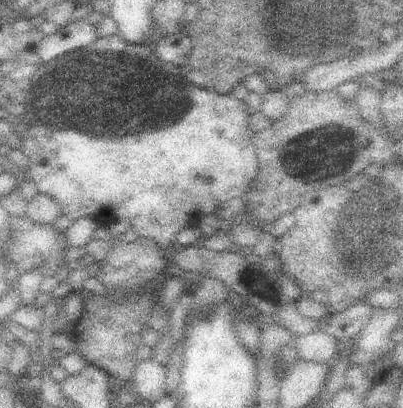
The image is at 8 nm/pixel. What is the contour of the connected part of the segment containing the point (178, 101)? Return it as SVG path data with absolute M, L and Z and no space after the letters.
M119 34L99 37L97 42L89 44L85 48L59 56L48 64L42 64L31 80L31 87L31 92L27 98L27 108L25 108L23 115L27 132L24 133L25 136L19 134L21 139L20 151L29 160L28 180L33 182L35 192L53 196L57 200L57 204L61 206L62 215L71 222L77 222L79 218L89 216L95 220L105 220L105 222L109 220L111 222L111 214L113 214L119 220L128 219L131 224L131 231L137 236L155 240L163 251L172 250L176 247L177 235L185 226L200 222L206 215L215 215L221 204L232 199L238 200L239 197L249 192L253 180L257 178L259 160L255 146L253 146L256 130L249 126L252 115L249 102L238 100L231 94L222 94L191 84L175 64L167 64L158 58L155 51L151 52L144 45L125 42Z

